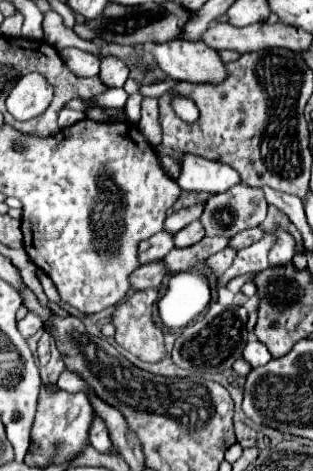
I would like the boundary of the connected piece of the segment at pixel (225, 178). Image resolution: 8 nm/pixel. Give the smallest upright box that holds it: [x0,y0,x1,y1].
[177,154,241,194]

